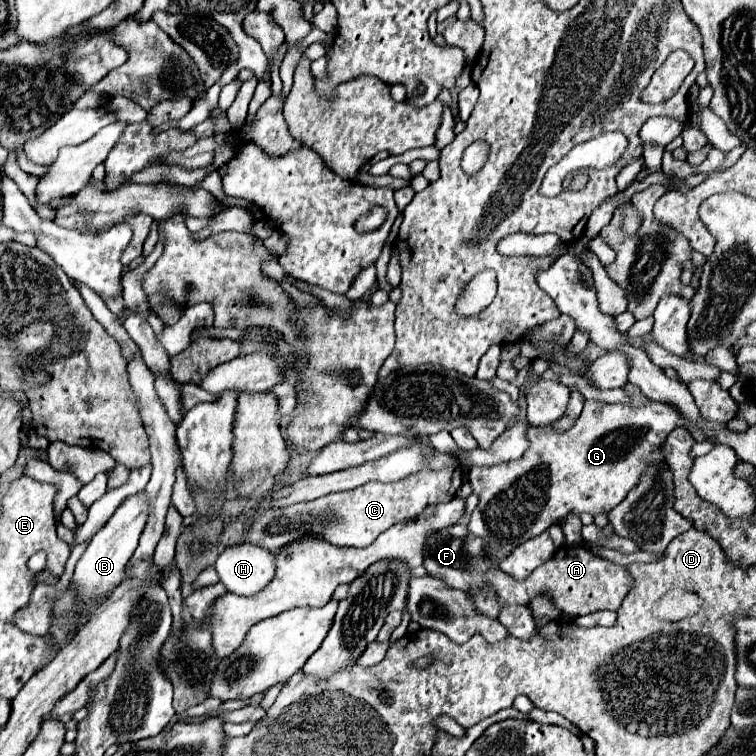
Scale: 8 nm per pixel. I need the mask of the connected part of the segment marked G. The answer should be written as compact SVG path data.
M627 383L625 391L631 395L629 405L609 405L599 401L585 401L583 413L569 431L553 431L529 427L529 449L523 457L501 463L499 467L471 467L469 483L473 495L479 497L479 505L471 513L469 533L485 539L485 553L491 563L501 563L515 547L525 543L531 537L541 535L551 525L563 525L569 515L591 513L597 515L601 511L611 511L617 503L625 499L625 495L637 485L639 475L645 469L645 463L659 463L661 457L657 453L659 443L673 431L673 427L685 427L691 431L695 441L709 439L695 425L687 425L683 417L665 403L649 401L635 385Z

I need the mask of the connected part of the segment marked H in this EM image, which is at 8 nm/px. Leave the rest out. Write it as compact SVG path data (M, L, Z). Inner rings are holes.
M253 543L227 547L215 561L217 575L229 593L255 595L275 575L275 557L271 551Z

